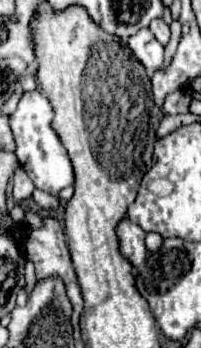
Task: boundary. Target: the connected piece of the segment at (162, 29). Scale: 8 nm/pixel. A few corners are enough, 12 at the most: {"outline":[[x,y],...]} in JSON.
{"outline":[[154,19],[150,23],[150,31],[154,37],[168,45],[170,27],[164,19]]}

